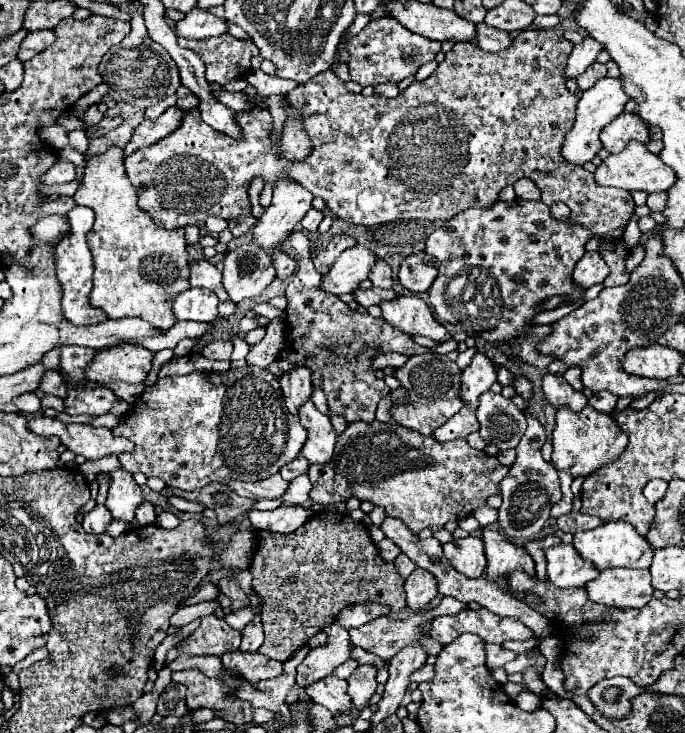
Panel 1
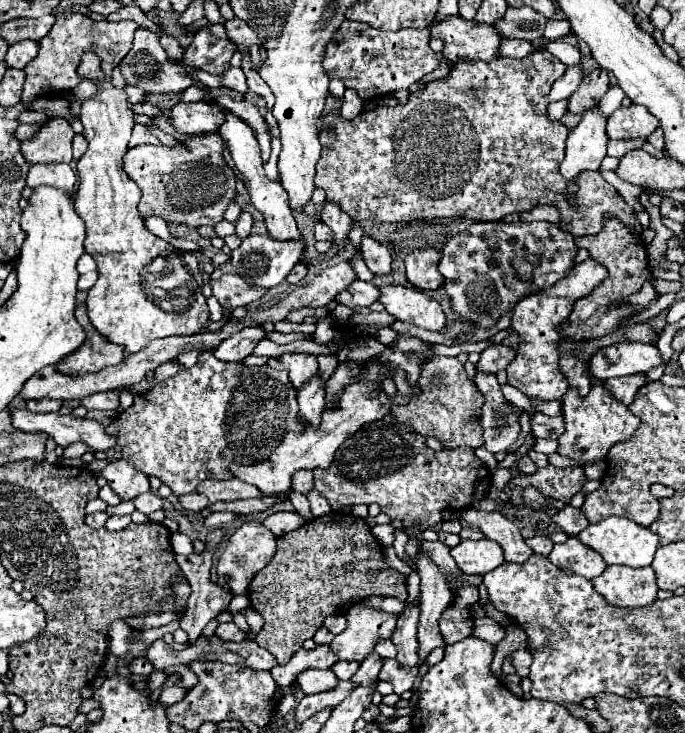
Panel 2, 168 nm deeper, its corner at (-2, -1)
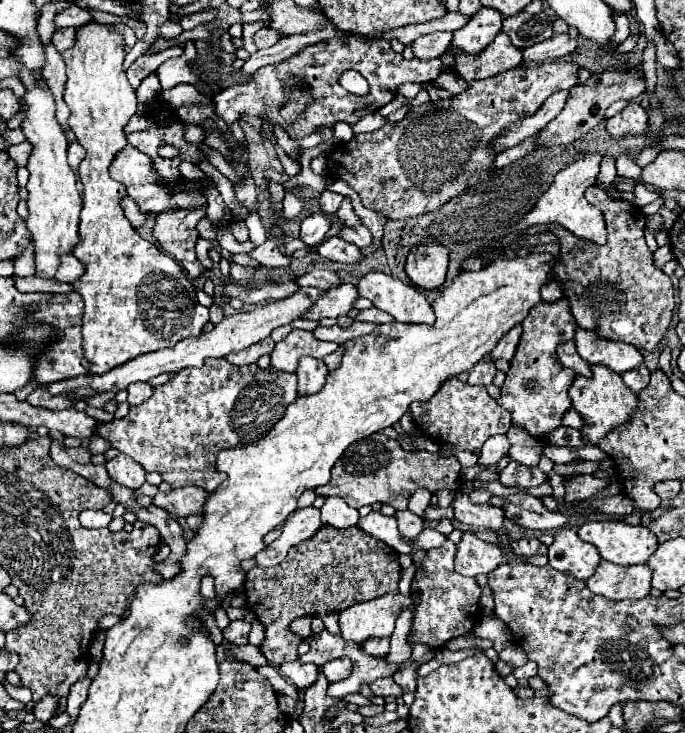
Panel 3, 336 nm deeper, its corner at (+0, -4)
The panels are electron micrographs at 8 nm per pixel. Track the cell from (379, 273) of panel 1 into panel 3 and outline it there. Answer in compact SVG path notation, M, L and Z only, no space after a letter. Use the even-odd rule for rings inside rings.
M358 225L358 227L354 227L354 229L344 227L340 235L344 237L344 241L354 243L354 245L358 245L360 249L364 249L364 247L372 245L372 233L370 233L370 231L368 231L364 225Z

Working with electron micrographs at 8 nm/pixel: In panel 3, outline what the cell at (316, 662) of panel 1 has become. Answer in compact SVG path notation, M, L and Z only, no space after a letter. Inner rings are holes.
M386 593L368 603L356 603L340 613L342 639L362 645L370 637L390 637L394 621L404 607L410 605L410 597L400 593Z

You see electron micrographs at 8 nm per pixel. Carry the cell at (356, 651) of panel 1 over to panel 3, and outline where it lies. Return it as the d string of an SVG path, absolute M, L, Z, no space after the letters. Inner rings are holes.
M392 677L374 681L374 683L370 685L370 689L372 689L374 695L382 695L382 697L388 697L388 695L392 695L392 697L402 697L402 687L400 687Z

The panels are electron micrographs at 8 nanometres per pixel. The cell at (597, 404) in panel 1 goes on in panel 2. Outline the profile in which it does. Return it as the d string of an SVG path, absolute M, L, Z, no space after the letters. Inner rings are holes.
M632 374L632 376L622 376L622 378L612 378L606 382L608 390L614 394L624 404L632 404L636 392L646 384L646 374Z

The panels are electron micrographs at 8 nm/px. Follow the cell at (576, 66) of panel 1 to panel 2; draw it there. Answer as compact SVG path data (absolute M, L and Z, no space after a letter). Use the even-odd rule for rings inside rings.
M570 66L570 68L566 68L566 74L554 82L554 86L552 86L550 94L548 94L548 102L568 100L568 98L576 92L580 80L582 80L582 70L580 70L580 66Z

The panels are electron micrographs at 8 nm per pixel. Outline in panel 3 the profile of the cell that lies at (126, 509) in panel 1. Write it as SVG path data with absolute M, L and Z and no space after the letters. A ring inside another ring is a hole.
M124 453L110 459L106 463L106 469L114 483L124 485L128 489L138 489L144 483L144 473L146 473L144 467L138 465L132 457L126 457Z

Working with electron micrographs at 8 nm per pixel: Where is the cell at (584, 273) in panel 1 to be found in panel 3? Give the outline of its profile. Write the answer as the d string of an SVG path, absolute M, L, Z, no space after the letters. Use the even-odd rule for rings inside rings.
M566 297L548 303L540 301L530 309L528 317L522 321L522 337L514 359L510 361L510 371L502 385L502 397L498 403L512 413L512 423L524 427L534 437L544 437L548 431L560 425L562 415L570 409L568 387L574 381L574 371L566 369L558 361L556 347L562 341L574 339L578 325L570 313L570 303Z

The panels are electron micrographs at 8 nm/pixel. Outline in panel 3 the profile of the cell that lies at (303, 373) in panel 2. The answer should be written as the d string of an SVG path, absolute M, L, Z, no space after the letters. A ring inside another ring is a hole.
M292 329L292 333L286 339L282 339L280 343L276 343L274 351L270 353L270 357L272 357L272 369L294 373L296 367L298 367L298 361L302 357L322 359L328 353L334 353L336 349L338 349L336 343L318 341L308 331Z

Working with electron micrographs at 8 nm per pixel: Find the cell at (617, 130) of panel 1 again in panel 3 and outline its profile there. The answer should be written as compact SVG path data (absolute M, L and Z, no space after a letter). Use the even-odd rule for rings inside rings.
M630 101L620 113L606 119L606 129L612 137L638 135L648 129L648 115L640 103Z

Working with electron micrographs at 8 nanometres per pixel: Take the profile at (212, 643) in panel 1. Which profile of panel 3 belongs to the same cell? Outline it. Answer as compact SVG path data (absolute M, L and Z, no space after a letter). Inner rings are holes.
M232 621L224 631L224 639L228 643L234 643L234 645L246 645L248 643L248 633L250 633L250 623L246 621Z

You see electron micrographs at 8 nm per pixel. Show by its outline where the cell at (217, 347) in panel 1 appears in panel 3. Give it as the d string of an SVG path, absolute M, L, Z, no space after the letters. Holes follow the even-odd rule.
M266 337L266 339L262 339L262 341L258 341L258 343L254 343L254 345L250 345L248 349L242 349L242 351L238 351L238 353L230 353L230 355L226 355L226 361L230 361L232 365L252 365L252 363L256 363L262 355L266 355L266 353L272 353L272 349L274 349L274 341L272 341L272 337Z

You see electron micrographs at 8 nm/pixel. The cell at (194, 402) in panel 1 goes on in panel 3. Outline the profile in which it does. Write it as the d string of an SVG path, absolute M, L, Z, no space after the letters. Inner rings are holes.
M206 359L202 367L182 369L172 381L154 387L154 395L140 403L130 405L124 419L112 419L98 427L98 433L118 451L130 455L136 463L144 465L146 471L156 471L162 475L172 489L196 485L206 491L216 491L226 479L226 473L218 473L216 457L222 449L248 445L260 441L286 413L286 407L296 401L296 373L278 373L272 367L260 369L258 365L236 367L226 359Z

